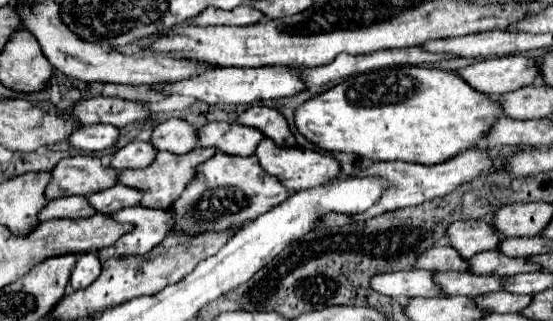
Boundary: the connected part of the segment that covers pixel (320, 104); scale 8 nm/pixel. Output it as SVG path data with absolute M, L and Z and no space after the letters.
M398 66L350 76L334 88L306 100L294 112L294 126L304 138L326 152L356 154L362 158L370 158L372 162L404 160L418 164L438 164L470 148L476 140L484 138L484 130L488 130L492 118L498 116L502 114L500 106L496 106L496 100L480 98L480 94L476 94L476 90L468 90L468 86L464 86L464 82L460 82L454 72Z

